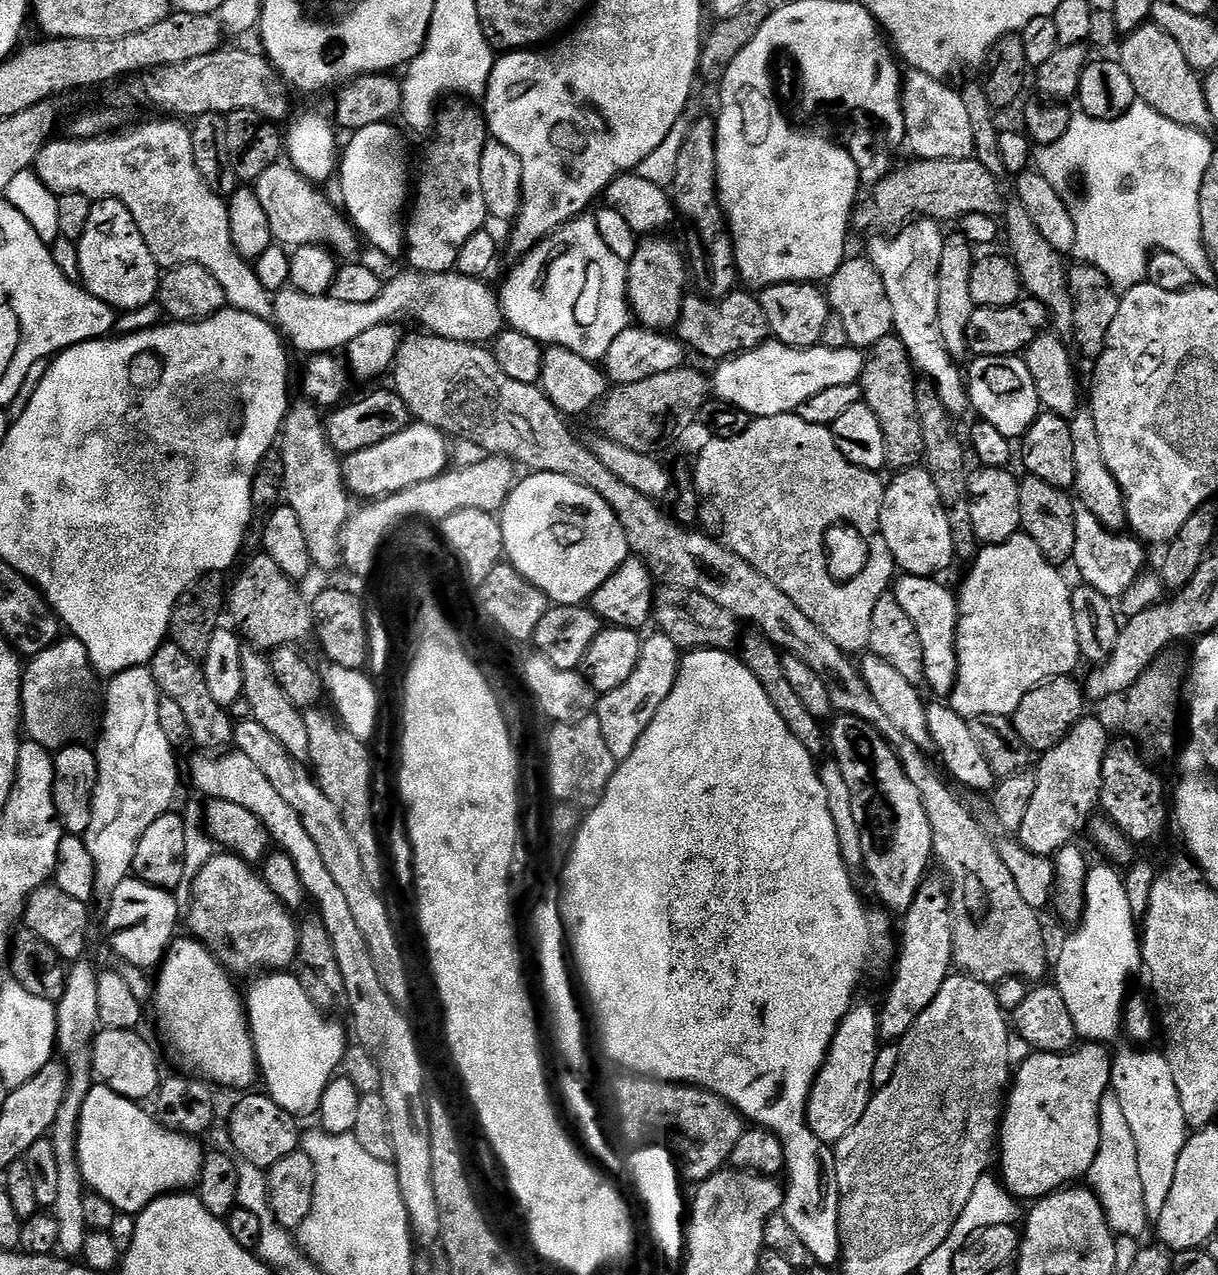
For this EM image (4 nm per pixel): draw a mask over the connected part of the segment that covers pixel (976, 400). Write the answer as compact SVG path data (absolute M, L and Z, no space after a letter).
M1019 355L1015 356L978 356L966 368L966 387L971 407L976 408L976 416L990 422L1002 430L1009 438L1023 437L1028 427L1036 421L1042 411L1038 398L1038 390L1034 386L1034 378Z

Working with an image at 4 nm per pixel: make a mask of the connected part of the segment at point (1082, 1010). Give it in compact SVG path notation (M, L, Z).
M1101 864L1102 866L1093 865L1087 874L1087 880L1084 883L1084 914L1077 925L1078 930L1074 931L1062 946L1062 950L1058 954L1058 960L1054 962L1054 976L1056 972L1056 980L1054 980L1055 987L1058 988L1059 993L1062 994L1063 1001L1066 1002L1067 1010L1070 1012L1071 1018L1074 1019L1077 1035L1085 1041L1091 1043L1108 1044L1114 1039L1124 1026L1124 1015L1126 1012L1126 1003L1128 1000L1128 993L1126 994L1126 986L1130 980L1130 975L1136 971L1141 971L1143 967L1143 956L1141 954L1140 945L1142 943L1139 931L1138 922L1133 918L1130 907L1130 898L1127 897L1123 875L1110 864Z

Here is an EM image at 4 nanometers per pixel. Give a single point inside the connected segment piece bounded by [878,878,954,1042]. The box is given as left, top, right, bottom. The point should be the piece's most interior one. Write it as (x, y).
(925, 960)

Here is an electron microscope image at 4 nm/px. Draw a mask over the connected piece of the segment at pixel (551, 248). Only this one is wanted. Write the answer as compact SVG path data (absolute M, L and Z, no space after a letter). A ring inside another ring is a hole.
M590 218L586 224L576 224L573 220L561 224L539 246L523 253L521 260L524 261L509 274L504 293L501 291L498 296L505 321L517 332L544 346L565 348L593 362L603 361L606 350L610 350L610 342L630 327L630 309L626 299L628 272L625 261L614 258L606 242L602 242L595 219Z

